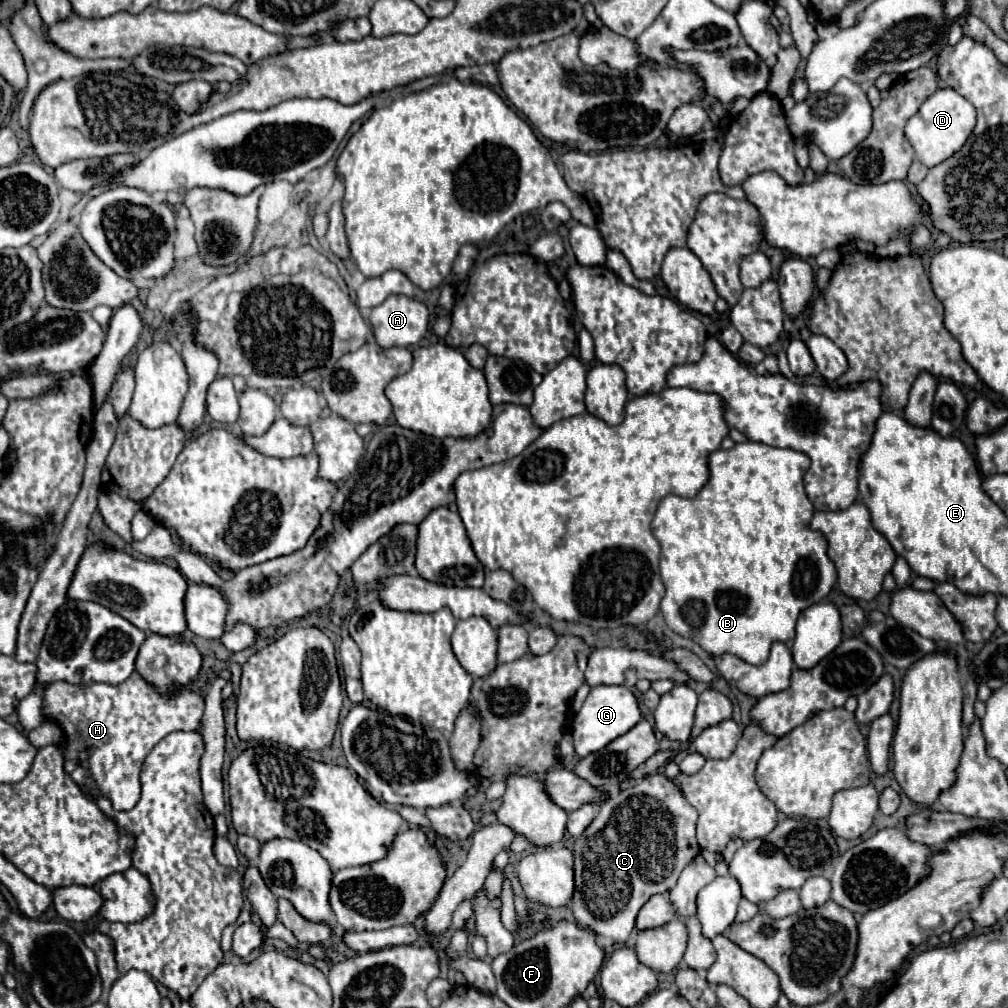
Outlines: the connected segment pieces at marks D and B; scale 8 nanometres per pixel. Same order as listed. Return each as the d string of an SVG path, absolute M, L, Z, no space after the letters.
M944 87L944 89L938 89L934 95L930 95L922 103L922 107L916 111L916 115L912 115L910 121L906 123L904 133L916 151L916 159L922 161L926 167L936 167L962 149L962 145L966 143L974 125L976 125L974 107L962 95L958 95L954 89Z
M744 441L738 443L732 449L718 449L710 455L710 481L702 487L702 491L692 497L684 499L678 495L668 495L662 499L658 505L658 511L652 521L652 531L658 543L662 543L662 557L660 557L660 575L662 583L666 587L664 599L660 603L660 611L666 619L666 625L676 631L678 635L690 637L696 641L702 649L706 649L710 655L722 655L722 653L732 653L746 663L752 665L762 665L768 659L770 647L774 641L790 641L794 639L794 625L804 607L810 607L812 603L820 603L834 587L836 583L836 567L826 555L826 539L818 531L810 529L810 519L814 515L814 505L806 497L804 491L804 473L810 469L810 459L808 455L794 451L794 449L780 449L780 447L770 447L764 443L754 443L754 441Z

